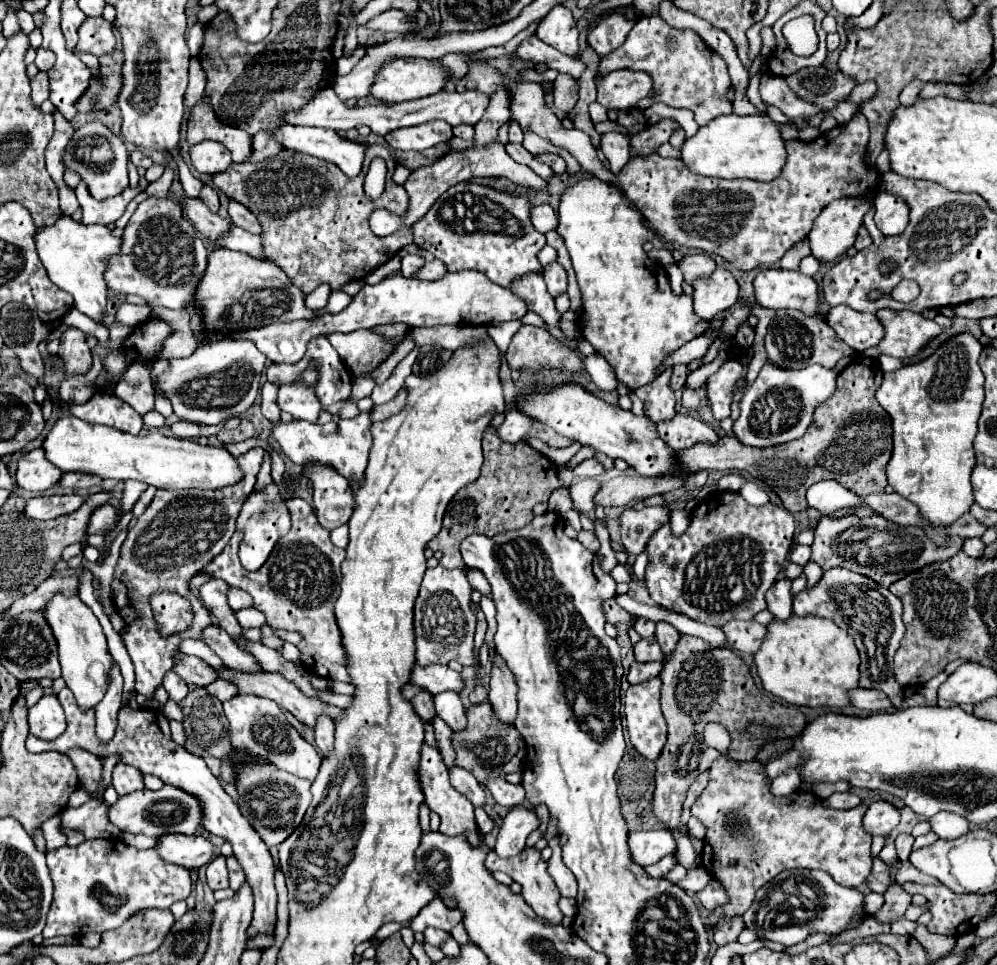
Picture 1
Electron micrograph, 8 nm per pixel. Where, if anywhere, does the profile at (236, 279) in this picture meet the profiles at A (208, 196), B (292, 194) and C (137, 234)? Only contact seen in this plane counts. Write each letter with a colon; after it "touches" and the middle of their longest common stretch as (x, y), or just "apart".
A: apart
B: touches (287, 275)
C: touches (199, 303)

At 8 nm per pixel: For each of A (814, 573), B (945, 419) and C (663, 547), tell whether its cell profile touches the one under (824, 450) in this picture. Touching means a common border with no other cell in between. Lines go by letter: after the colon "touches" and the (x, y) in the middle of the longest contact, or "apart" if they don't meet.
A: apart
B: touches (891, 426)
C: touches (788, 510)

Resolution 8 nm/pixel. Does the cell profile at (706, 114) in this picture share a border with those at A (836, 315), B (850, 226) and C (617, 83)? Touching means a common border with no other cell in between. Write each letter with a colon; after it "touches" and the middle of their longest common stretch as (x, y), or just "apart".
A: apart
B: apart
C: touches (634, 70)

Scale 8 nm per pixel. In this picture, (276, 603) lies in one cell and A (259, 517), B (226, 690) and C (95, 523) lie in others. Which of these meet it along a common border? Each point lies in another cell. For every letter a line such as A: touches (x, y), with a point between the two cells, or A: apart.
A: touches (239, 557)
B: apart
C: apart

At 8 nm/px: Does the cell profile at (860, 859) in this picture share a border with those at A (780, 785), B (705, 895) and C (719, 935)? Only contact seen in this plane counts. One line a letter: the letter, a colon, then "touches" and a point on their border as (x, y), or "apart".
A: touches (782, 796)
B: touches (725, 890)
C: touches (725, 917)

